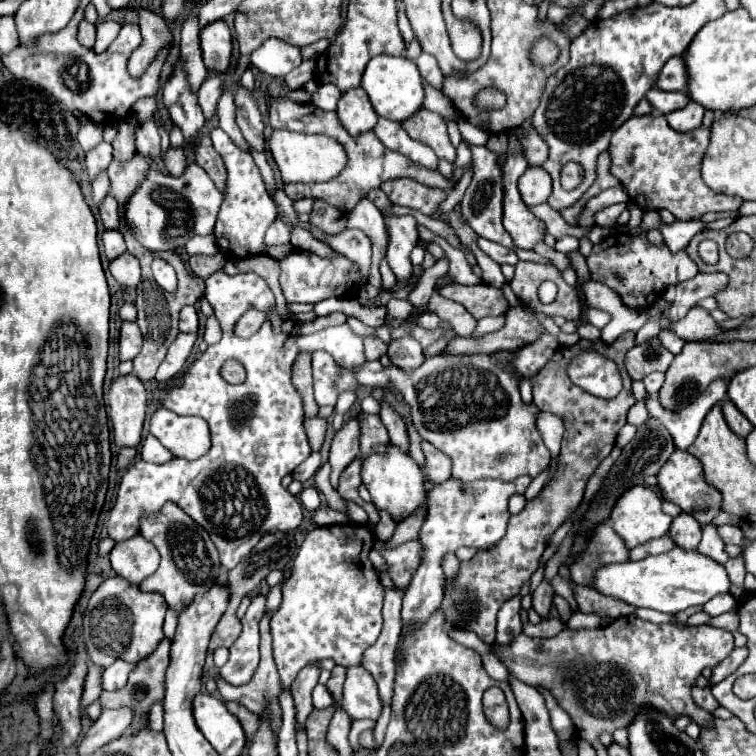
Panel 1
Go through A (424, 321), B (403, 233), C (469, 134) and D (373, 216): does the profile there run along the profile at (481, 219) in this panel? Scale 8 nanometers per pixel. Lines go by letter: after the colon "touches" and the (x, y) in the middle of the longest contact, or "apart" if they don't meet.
A: apart
B: apart
C: touches (478, 145)
D: apart

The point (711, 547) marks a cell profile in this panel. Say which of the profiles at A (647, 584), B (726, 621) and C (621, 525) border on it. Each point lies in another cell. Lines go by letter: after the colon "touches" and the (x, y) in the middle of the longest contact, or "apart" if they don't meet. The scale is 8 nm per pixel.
A: touches (709, 558)
B: apart
C: apart

